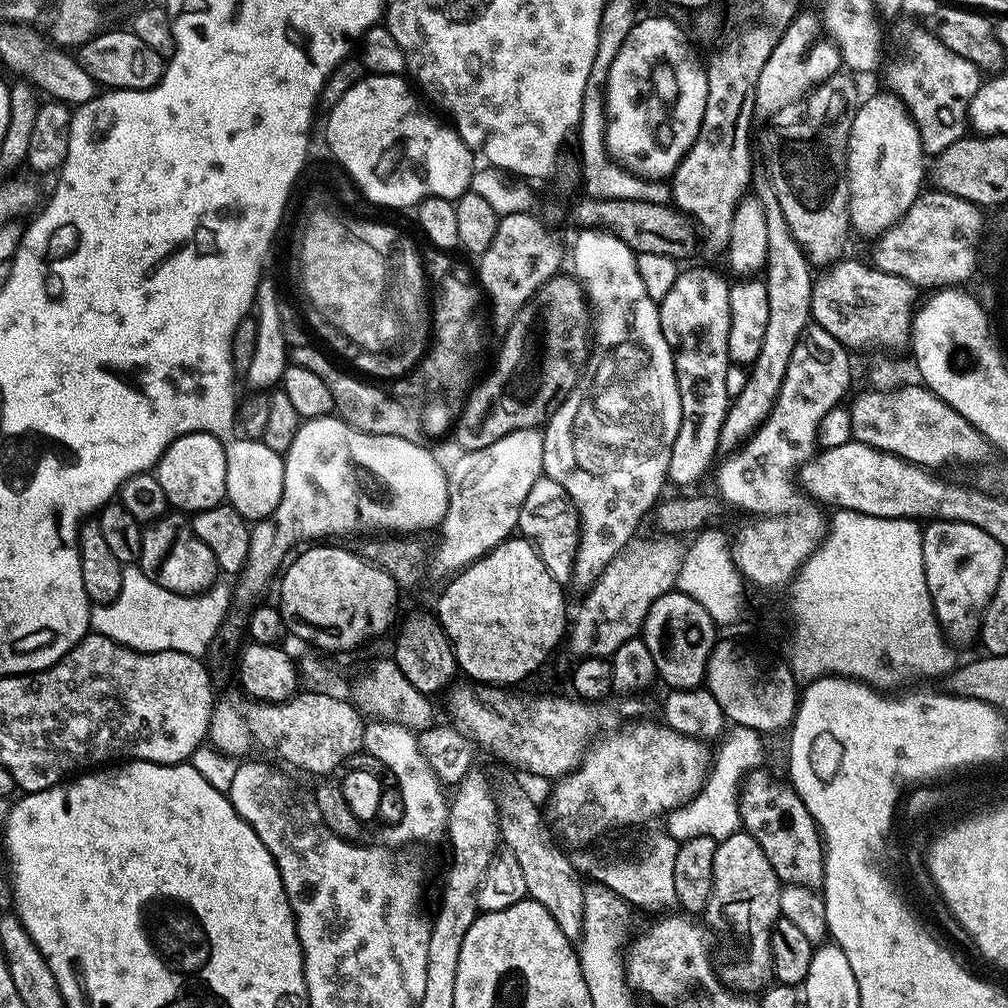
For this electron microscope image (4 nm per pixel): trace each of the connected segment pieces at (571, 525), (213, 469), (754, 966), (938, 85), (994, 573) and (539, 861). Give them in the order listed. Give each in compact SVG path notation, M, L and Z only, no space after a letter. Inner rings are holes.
M542 475L526 494L526 502L520 507L518 532L536 545L536 553L542 558L546 570L562 586L573 579L572 571L576 565L576 555L580 546L580 515L566 490L558 486L549 476Z
M191 432L178 438L162 454L162 458L156 463L154 474L162 485L169 505L177 513L195 514L225 503L227 488L224 447L225 441L210 434Z
M739 830L730 834L725 840L719 841L714 854L714 886L710 894L710 902L706 920L713 929L723 930L726 922L726 908L748 908L748 928L752 936L752 953L746 958L748 966L740 966L742 974L752 974L752 982L758 982L758 990L765 987L760 981L764 968L772 968L770 954L770 934L776 921L781 919L779 894L782 882L774 874L774 866L770 866L770 858L758 846L758 842L749 832Z
M927 30L908 40L908 53L888 68L887 87L908 107L920 131L925 153L935 154L964 139L968 124L968 102L978 94L981 69L974 62L954 54Z
M932 518L922 528L920 555L922 583L930 594L940 627L953 641L975 637L986 606L1006 570L1006 550L986 530L978 530L970 522Z
M504 788L498 792L498 807L500 810L500 838L503 847L518 858L520 869L523 871L523 877L526 878L527 895L536 900L546 910L550 910L550 918L558 922L558 930L566 934L566 938L576 942L584 935L584 889L585 881L581 874L576 872L571 865L571 858L567 851L560 849L556 845L556 840L552 837L552 832L548 829L548 824L544 821L544 816L540 813L540 808L523 792L520 788Z

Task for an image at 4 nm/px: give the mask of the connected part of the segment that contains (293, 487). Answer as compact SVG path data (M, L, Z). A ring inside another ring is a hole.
M339 415L303 421L283 459L284 489L271 519L280 540L293 549L299 545L299 540L320 542L323 536L344 536L354 531L356 524L360 528L387 530L392 534L420 534L423 528L435 529L446 514L448 474L445 465L436 461L428 446L406 442L406 438L360 432Z

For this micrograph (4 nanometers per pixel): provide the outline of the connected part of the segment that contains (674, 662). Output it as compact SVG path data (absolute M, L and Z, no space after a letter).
M673 590L662 594L644 619L642 638L650 655L654 657L657 677L665 680L669 689L698 688L705 683L708 670L708 659L712 645L718 639L717 625L712 623L710 614L686 594Z

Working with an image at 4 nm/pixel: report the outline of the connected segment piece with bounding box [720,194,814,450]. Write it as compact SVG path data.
M768 194L763 197L766 210L766 235L768 239L768 263L766 265L766 292L770 298L770 318L766 322L766 334L762 338L762 350L758 350L758 358L752 361L747 371L748 378L742 394L738 394L729 403L726 422L722 426L720 447L724 450L734 450L740 446L757 428L763 424L764 419L770 414L774 402L782 388L782 378L786 378L786 366L790 366L790 354L794 354L794 346L798 346L801 336L808 329L812 320L812 282L814 279L813 265L809 264L808 256L801 248L786 218L782 214L782 206L778 198Z

